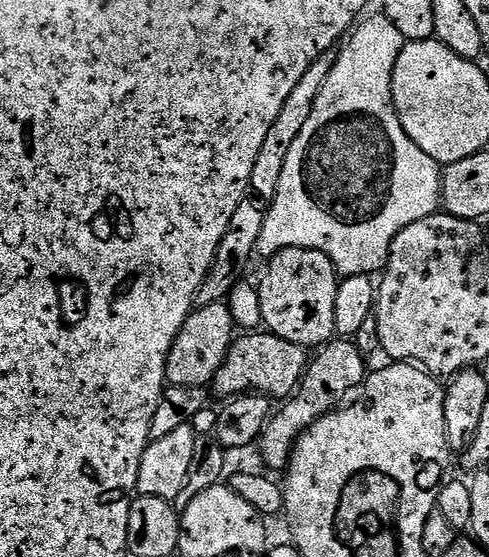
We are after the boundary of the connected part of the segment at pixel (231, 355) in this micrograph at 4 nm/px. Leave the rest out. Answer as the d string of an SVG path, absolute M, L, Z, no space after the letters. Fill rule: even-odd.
M253 330L241 335L234 339L223 366L219 366L211 385L212 391L217 391L224 398L246 394L268 394L273 398L292 396L309 367L311 356L306 348L274 336L268 330Z

